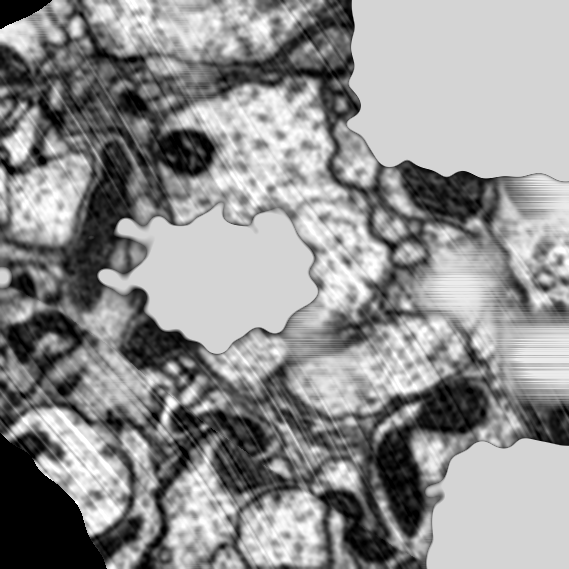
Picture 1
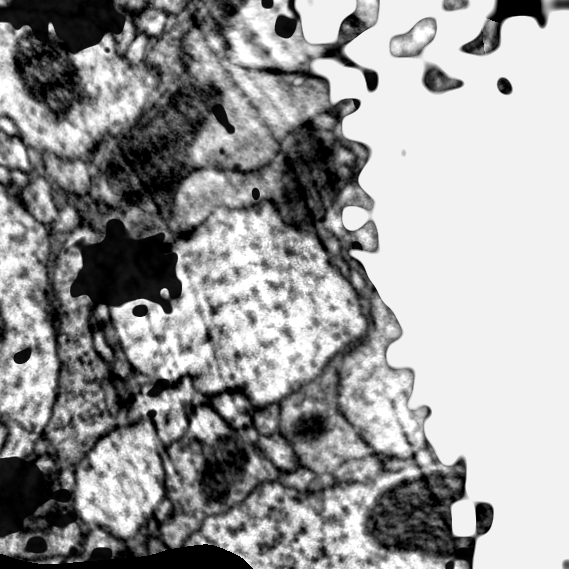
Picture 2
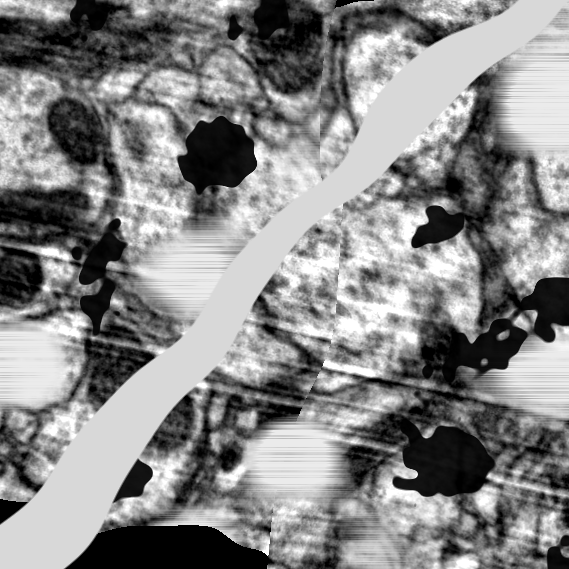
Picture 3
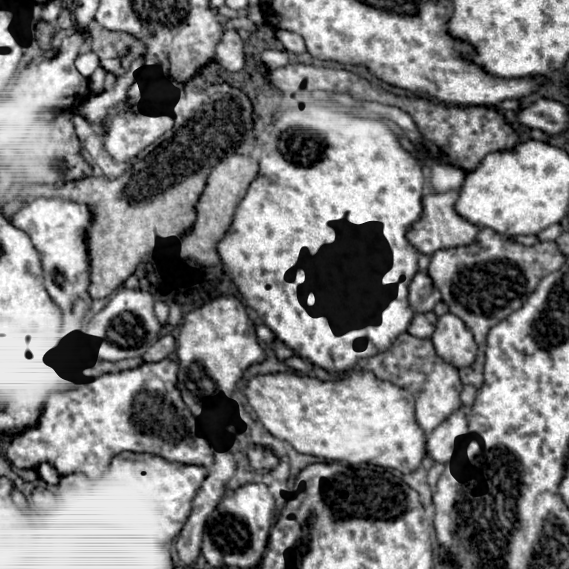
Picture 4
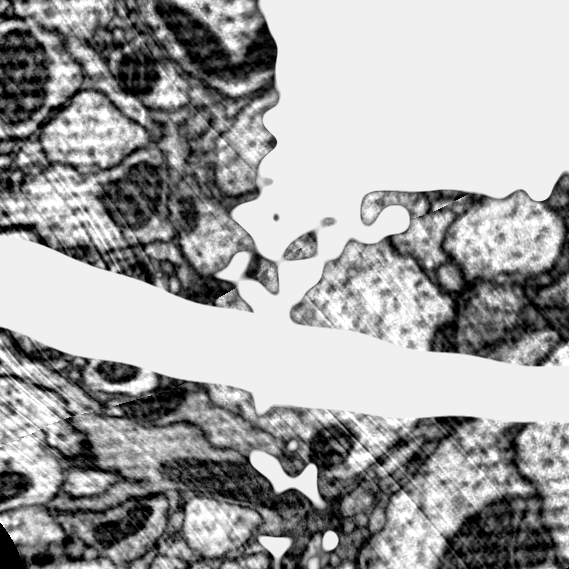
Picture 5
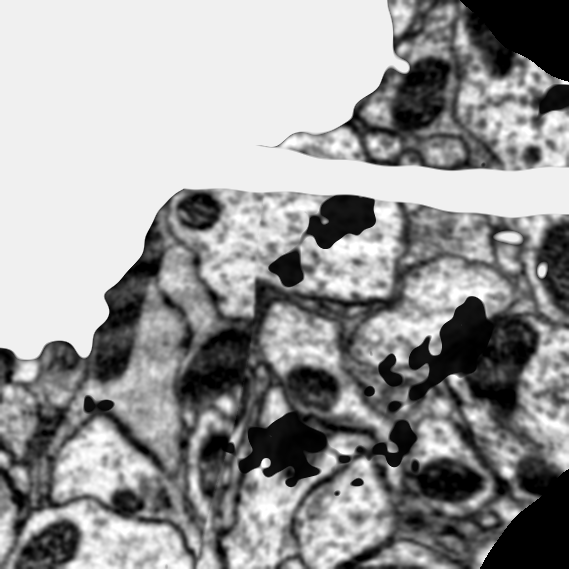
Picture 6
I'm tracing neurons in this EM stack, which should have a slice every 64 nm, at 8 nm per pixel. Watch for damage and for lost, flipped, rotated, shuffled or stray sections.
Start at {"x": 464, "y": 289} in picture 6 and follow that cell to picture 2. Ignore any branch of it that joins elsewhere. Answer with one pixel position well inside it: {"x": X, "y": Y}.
{"x": 387, "y": 380}

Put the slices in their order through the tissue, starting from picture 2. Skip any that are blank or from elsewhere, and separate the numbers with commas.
2, 6, 4, 5, 1, 3

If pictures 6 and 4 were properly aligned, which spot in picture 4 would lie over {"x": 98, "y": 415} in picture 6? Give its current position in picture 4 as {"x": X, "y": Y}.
{"x": 100, "y": 202}

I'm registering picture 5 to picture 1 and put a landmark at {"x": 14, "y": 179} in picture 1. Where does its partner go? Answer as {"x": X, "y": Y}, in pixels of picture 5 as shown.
{"x": 214, "y": 564}

